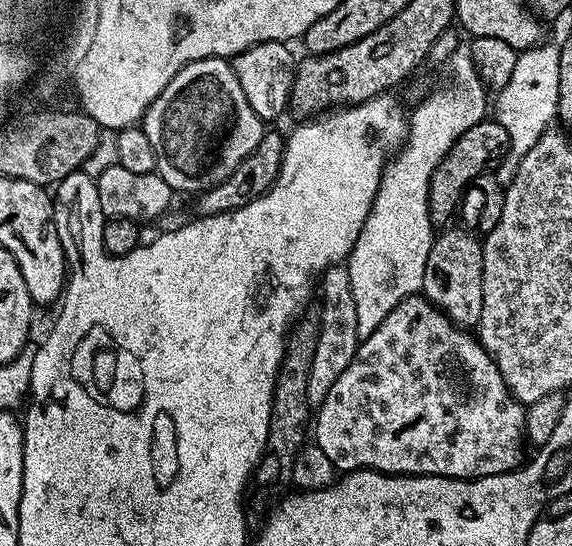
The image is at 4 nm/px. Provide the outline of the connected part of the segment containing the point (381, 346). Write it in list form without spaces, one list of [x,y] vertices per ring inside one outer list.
[[[422,294],[407,296],[374,330],[374,334],[363,337],[356,348],[356,357],[342,370],[342,375],[334,386],[330,386],[330,394],[318,406],[314,416],[314,428],[316,424],[315,444],[320,447],[322,454],[330,458],[330,462],[341,473],[360,472],[369,468],[372,472],[387,472],[402,476],[453,476],[456,480],[477,480],[483,476],[493,476],[503,472],[514,472],[521,467],[520,451],[526,443],[525,433],[525,405],[512,397],[508,391],[506,382],[498,370],[492,356],[480,344],[479,339],[471,331],[465,330],[449,318],[441,308],[431,304]]]

